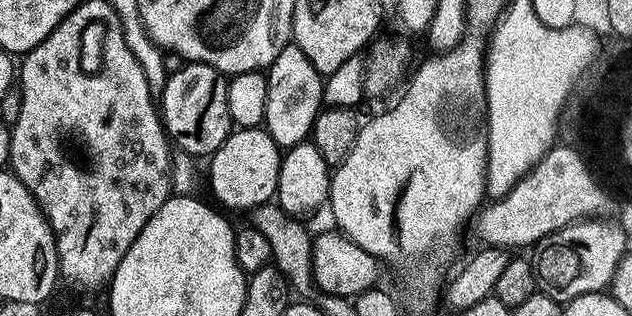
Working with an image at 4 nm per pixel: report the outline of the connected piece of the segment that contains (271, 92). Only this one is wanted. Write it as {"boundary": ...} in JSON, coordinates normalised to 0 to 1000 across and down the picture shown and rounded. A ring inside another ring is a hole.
{"boundary":[[[460,133],[419,218],[421,244],[421,373],[418,402],[422,430],[440,453],[441,472],[451,475],[479,453],[489,434],[498,373],[503,370],[509,323],[511,244],[497,218],[494,196]]]}

